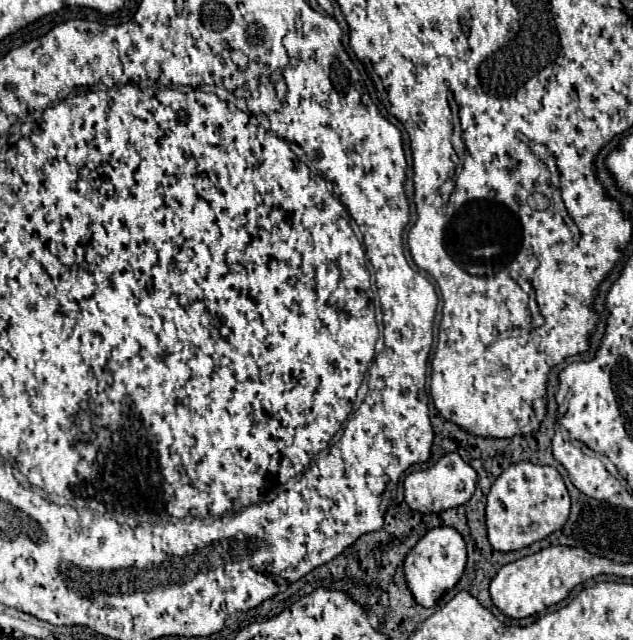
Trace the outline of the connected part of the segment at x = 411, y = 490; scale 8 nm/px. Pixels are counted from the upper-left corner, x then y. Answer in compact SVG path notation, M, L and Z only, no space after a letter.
M451 452L428 467L426 471L410 473L404 481L404 501L418 513L440 513L452 507L460 507L470 501L477 483L476 471L456 452Z

